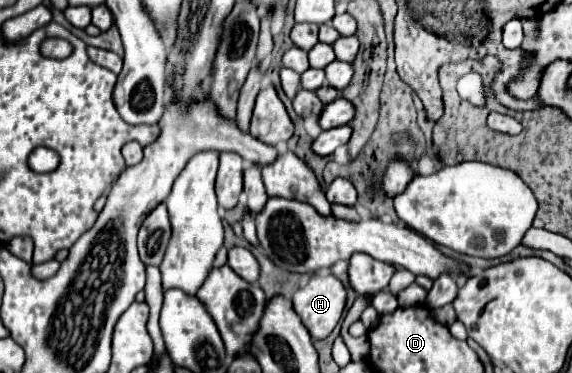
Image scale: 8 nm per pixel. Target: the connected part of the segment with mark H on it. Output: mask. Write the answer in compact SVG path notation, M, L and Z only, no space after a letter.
M313 275L309 283L303 289L295 291L293 295L293 309L301 317L303 325L307 327L313 339L325 339L335 329L335 325L341 319L343 307L345 307L345 287L335 275Z

